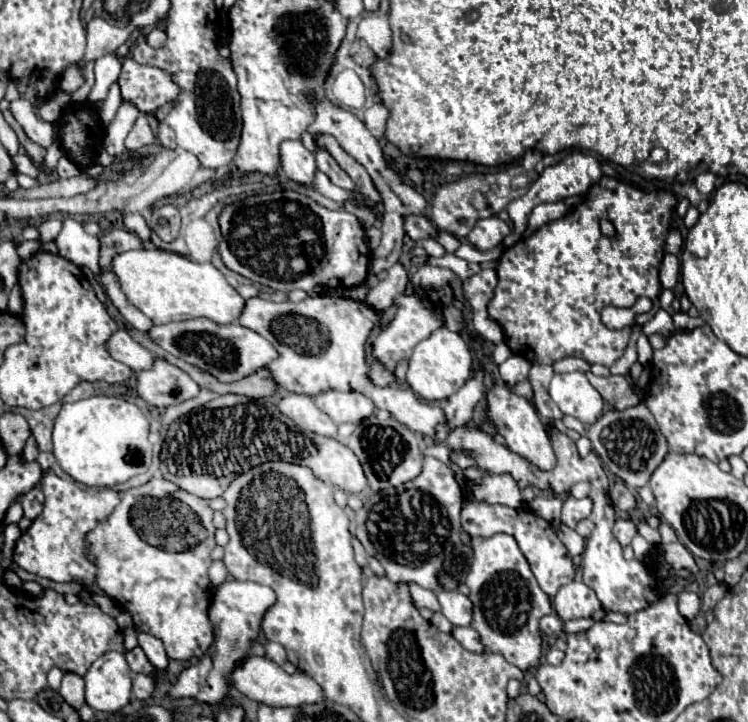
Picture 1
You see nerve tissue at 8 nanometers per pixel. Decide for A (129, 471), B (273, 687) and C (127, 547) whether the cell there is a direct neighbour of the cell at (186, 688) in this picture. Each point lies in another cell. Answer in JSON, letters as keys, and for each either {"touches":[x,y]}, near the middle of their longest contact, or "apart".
{"A":"apart","B":{"touches":[236,667]},"C":{"touches":[211,624]}}

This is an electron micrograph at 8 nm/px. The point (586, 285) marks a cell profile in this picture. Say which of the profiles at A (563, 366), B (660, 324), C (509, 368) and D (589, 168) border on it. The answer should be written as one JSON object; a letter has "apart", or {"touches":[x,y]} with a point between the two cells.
{"A":{"touches":[573,356]},"B":{"touches":[651,318]},"C":{"touches":[522,357]},"D":{"touches":[594,184]}}

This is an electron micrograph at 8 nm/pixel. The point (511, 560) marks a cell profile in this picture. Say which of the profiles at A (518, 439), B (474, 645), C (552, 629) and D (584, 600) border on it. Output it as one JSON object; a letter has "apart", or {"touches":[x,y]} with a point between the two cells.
{"A":"apart","B":{"touches":[479,637]},"C":{"touches":[539,625]},"D":{"touches":[552,605]}}

